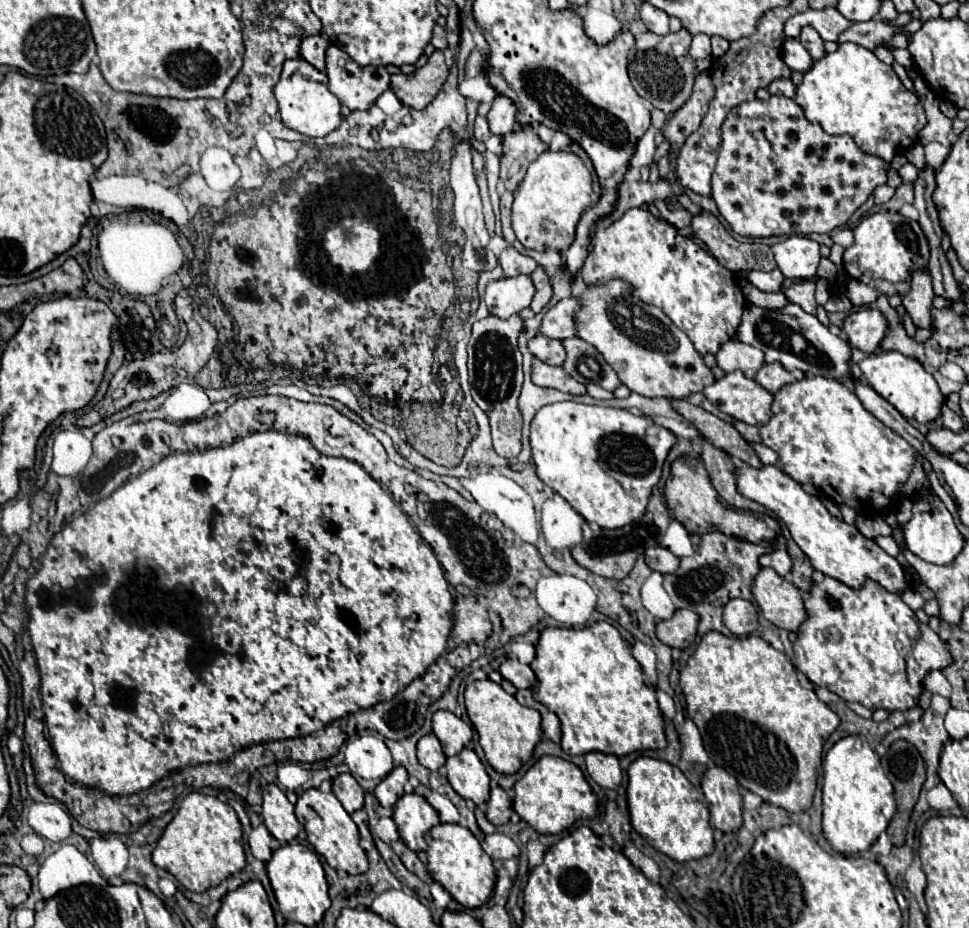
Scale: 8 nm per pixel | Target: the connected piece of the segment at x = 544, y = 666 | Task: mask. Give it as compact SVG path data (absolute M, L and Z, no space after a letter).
M598 621L582 629L546 627L536 643L536 659L530 663L530 667L536 675L536 685L532 687L534 699L554 711L560 719L560 745L564 753L586 755L590 751L600 751L622 757L634 751L660 749L666 745L664 719L658 709L656 689L638 665L638 661L632 657L630 643L622 639L614 625Z

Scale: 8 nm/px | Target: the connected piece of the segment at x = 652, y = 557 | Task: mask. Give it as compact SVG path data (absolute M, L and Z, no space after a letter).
M660 545L652 547L652 549L646 549L644 559L646 559L646 563L650 565L652 571L658 571L662 575L674 573L678 569L678 557L672 555L668 549L660 547Z

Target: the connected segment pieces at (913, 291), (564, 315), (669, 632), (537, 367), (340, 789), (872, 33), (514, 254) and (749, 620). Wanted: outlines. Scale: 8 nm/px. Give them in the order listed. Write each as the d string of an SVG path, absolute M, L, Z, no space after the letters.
M922 271L922 273L914 273L912 277L912 287L908 291L908 295L902 299L902 305L906 309L906 313L912 317L912 323L918 329L930 329L932 323L932 299L934 299L934 291L932 291L932 281L930 281L930 273Z
M574 297L558 301L542 317L540 335L550 337L550 339L558 339L558 341L574 337L576 335L576 325L574 325L576 309L578 309L578 301Z
M678 609L672 619L660 621L656 625L656 637L668 647L686 649L696 639L696 627L698 627L698 615L688 609Z
M534 359L532 363L532 381L538 387L548 387L548 389L558 389L564 393L572 393L572 395L584 395L586 387L578 381L574 381L562 367L552 367L546 365L538 359Z
M340 773L336 779L332 779L332 791L348 813L362 809L364 789L358 785L358 781L350 773Z
M870 19L870 21L864 21L864 23L852 23L850 29L846 29L838 37L838 43L852 41L852 43L862 45L866 49L874 49L880 43L888 43L896 33L898 33L898 27L892 27L886 21Z
M506 247L500 255L498 255L500 267L504 271L504 277L516 277L516 275L530 275L536 269L536 261L530 257L520 255L514 247Z
M734 599L724 605L722 613L724 625L738 637L750 635L758 629L758 609L754 603L744 599Z

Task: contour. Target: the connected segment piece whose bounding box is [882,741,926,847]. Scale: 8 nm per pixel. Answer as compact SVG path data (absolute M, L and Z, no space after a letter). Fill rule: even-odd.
M894 741L892 747L888 749L888 753L882 759L882 767L884 767L886 777L894 785L894 799L896 799L896 813L894 813L890 825L888 825L888 837L890 837L890 841L892 841L894 847L900 847L900 845L904 845L906 827L908 827L908 821L910 821L910 815L912 815L912 807L918 801L922 783L926 779L926 765L924 765L920 753L910 743L906 743L906 741Z

